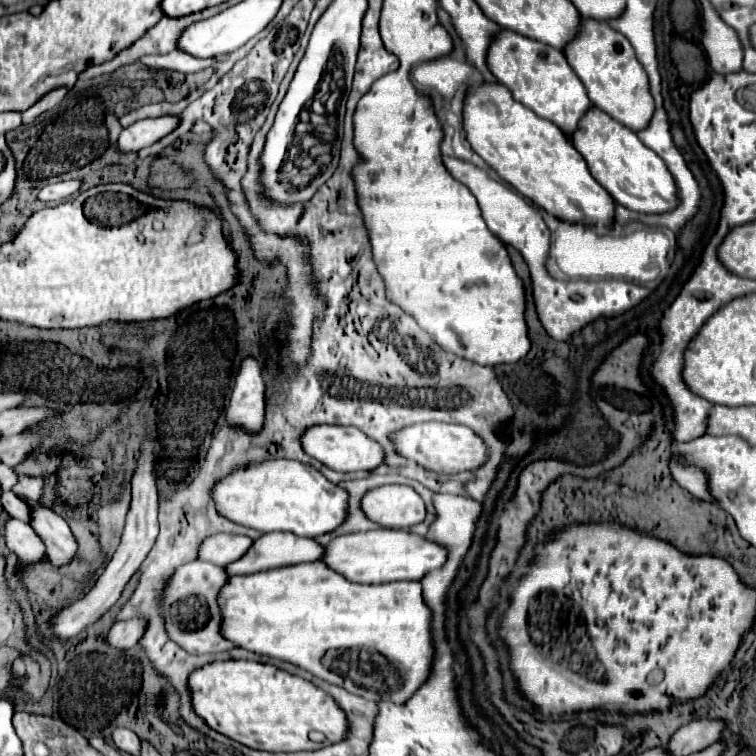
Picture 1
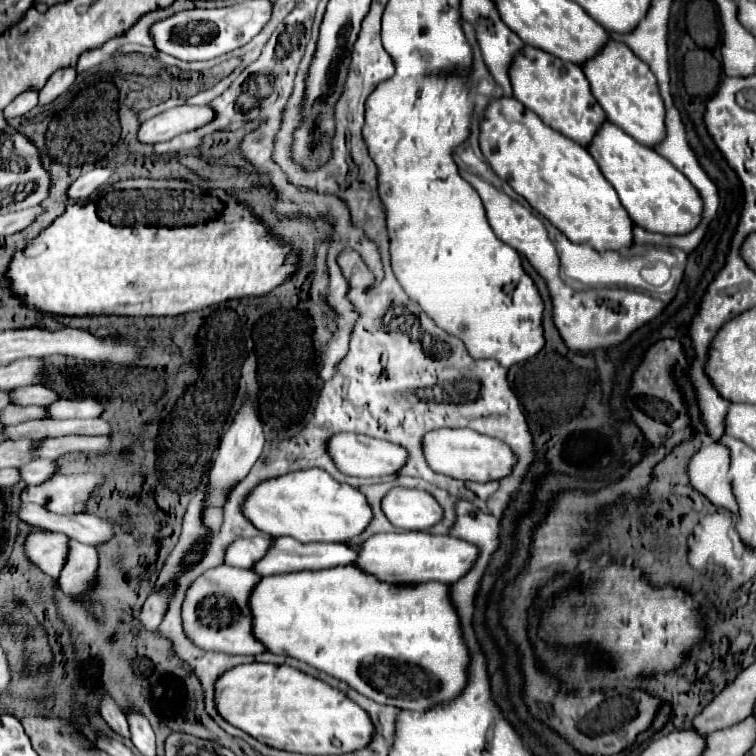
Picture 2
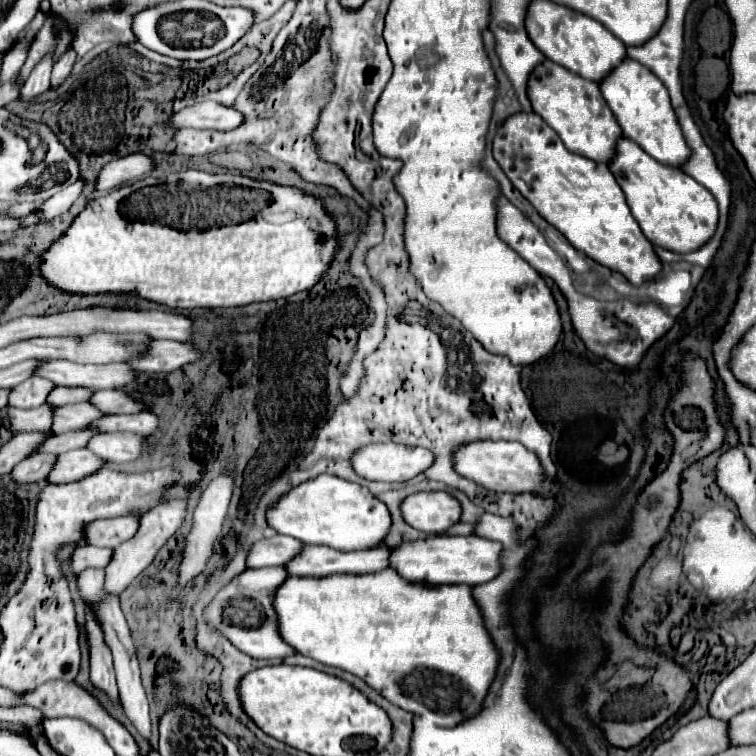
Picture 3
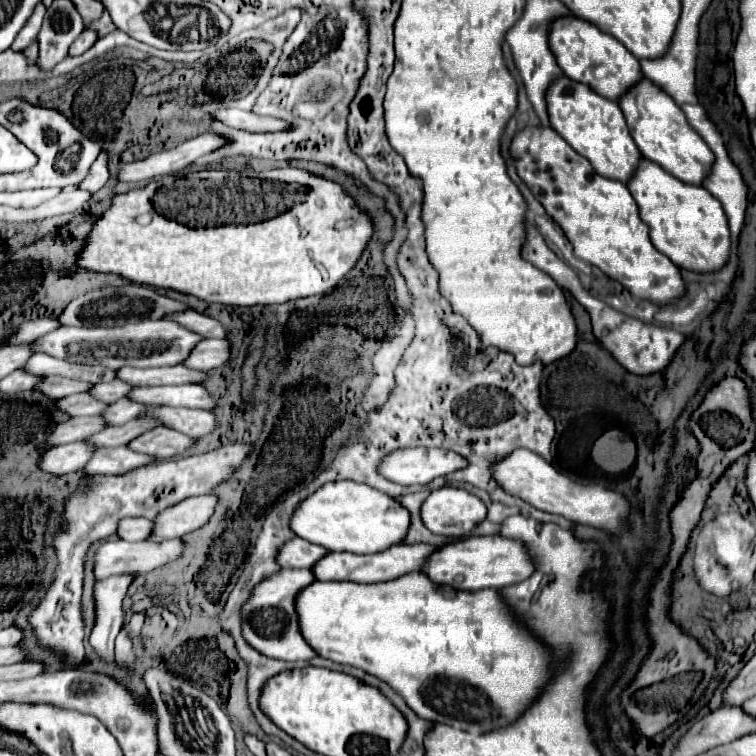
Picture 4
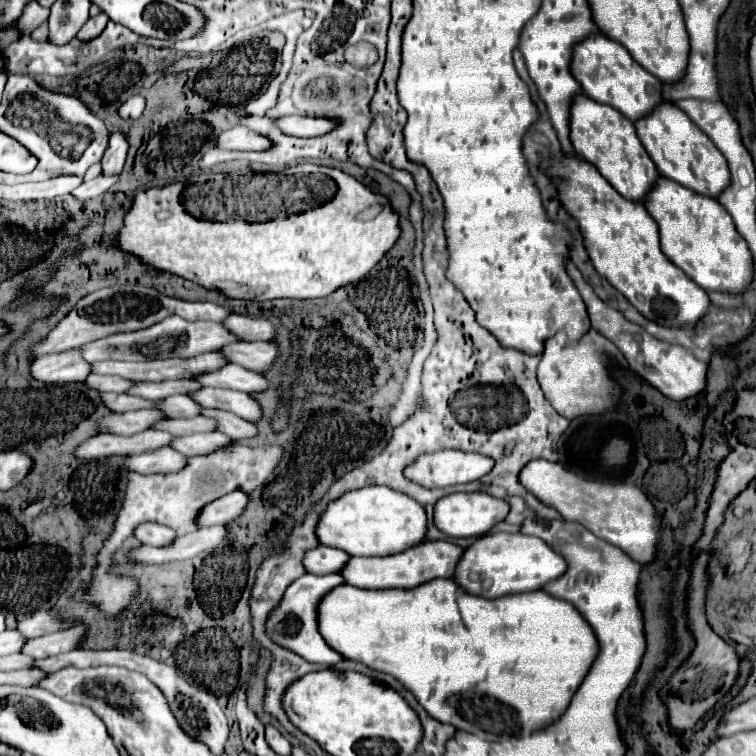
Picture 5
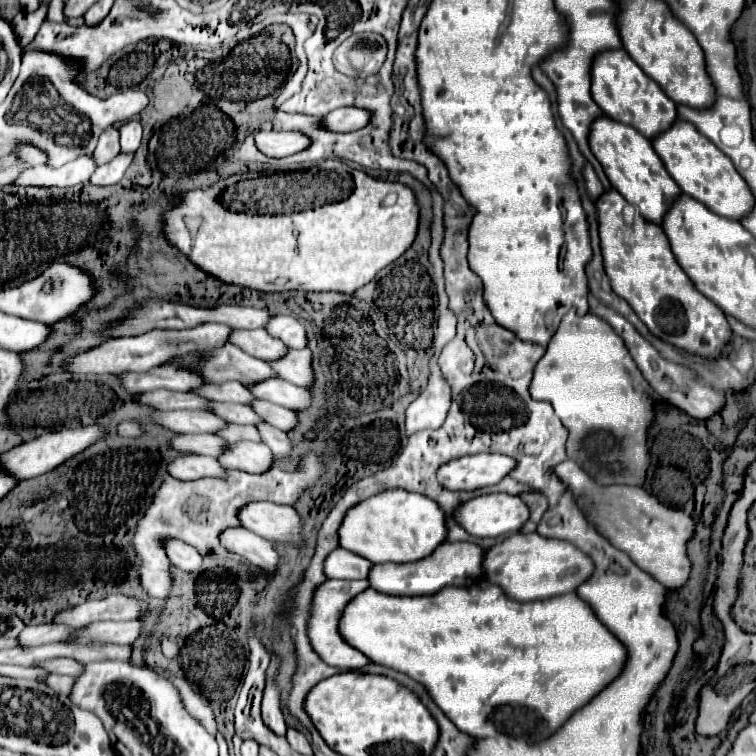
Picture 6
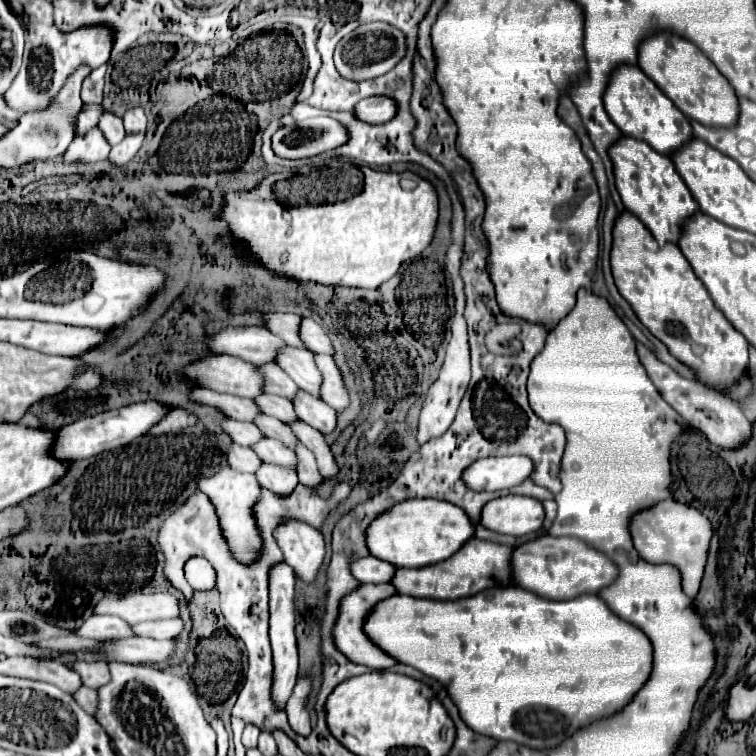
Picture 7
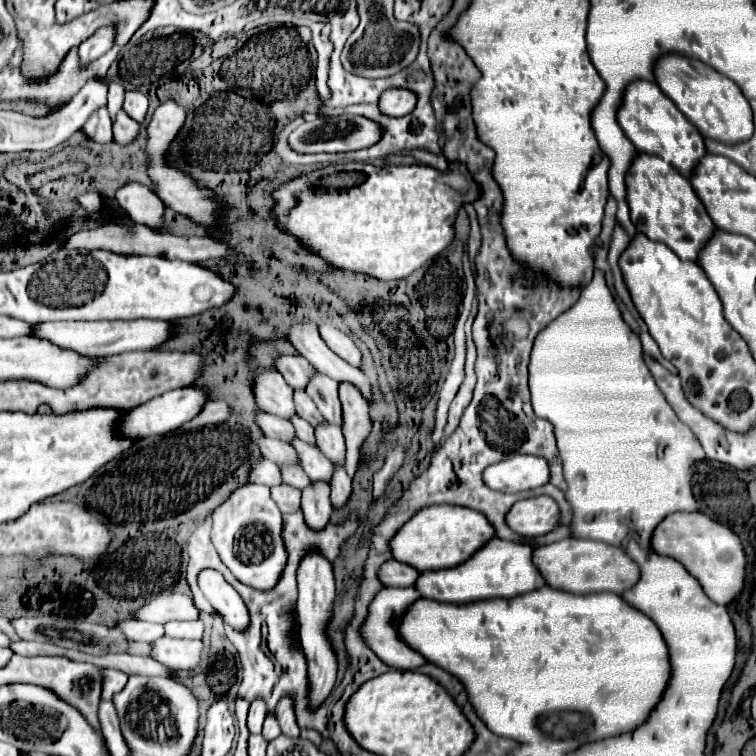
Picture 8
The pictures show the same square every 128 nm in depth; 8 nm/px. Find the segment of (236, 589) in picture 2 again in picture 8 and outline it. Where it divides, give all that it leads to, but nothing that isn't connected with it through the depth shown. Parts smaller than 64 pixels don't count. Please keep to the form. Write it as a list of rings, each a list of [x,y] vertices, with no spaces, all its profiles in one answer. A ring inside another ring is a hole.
[[[382,588],[370,602],[368,606],[368,614],[366,614],[366,620],[360,628],[360,636],[362,640],[366,642],[366,646],[384,662],[384,664],[390,664],[390,668],[396,668],[396,670],[414,670],[422,664],[426,664],[426,660],[412,652],[396,634],[396,620],[398,616],[414,602],[418,600],[420,594],[414,590],[414,588]]]

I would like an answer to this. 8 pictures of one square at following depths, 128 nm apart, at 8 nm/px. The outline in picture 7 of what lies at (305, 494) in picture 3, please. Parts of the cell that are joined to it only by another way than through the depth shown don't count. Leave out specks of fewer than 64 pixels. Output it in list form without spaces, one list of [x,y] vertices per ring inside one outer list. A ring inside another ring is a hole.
[[[412,498],[376,516],[366,528],[366,548],[370,556],[390,562],[392,566],[404,568],[422,568],[450,558],[460,546],[470,540],[474,526],[462,508],[456,508],[450,502],[432,500],[432,498]]]

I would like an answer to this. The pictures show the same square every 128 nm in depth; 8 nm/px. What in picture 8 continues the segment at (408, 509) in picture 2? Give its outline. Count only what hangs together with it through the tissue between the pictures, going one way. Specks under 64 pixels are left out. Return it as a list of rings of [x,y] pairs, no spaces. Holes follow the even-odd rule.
[[[536,496],[516,502],[506,514],[506,524],[524,538],[536,538],[554,530],[558,518],[558,504],[550,496]]]

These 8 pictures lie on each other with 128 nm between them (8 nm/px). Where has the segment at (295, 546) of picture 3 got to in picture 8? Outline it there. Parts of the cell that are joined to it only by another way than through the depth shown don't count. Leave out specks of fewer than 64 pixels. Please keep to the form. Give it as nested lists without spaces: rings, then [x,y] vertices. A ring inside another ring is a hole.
[[[386,560],[378,568],[378,580],[384,586],[414,586],[418,572],[408,568],[408,564],[400,564],[398,560]]]

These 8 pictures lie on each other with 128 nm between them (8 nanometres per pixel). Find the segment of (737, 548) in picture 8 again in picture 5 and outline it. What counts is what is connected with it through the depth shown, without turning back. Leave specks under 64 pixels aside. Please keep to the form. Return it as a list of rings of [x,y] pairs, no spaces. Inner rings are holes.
[[[536,458],[520,470],[520,484],[538,498],[542,504],[554,508],[564,520],[578,522],[598,538],[618,546],[636,562],[646,564],[654,560],[660,520],[654,506],[634,484],[610,484],[598,480],[586,480],[566,470],[558,462]]]

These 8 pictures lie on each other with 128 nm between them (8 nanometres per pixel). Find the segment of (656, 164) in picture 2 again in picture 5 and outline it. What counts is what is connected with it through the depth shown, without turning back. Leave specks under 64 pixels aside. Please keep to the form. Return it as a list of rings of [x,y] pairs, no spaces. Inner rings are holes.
[[[658,176],[644,198],[648,214],[660,230],[662,252],[688,274],[698,286],[718,292],[742,292],[752,280],[752,256],[746,250],[746,240],[736,232],[732,218],[722,204],[710,196],[700,196],[664,176]],[[720,216],[726,216],[722,222]],[[720,218],[720,220],[718,220]]]

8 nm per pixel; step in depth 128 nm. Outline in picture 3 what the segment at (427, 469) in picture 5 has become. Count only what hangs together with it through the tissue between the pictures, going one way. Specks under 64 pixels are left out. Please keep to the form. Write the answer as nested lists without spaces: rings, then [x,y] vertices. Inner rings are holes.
[[[368,444],[352,454],[352,470],[376,482],[404,482],[432,464],[432,452],[404,444]]]

